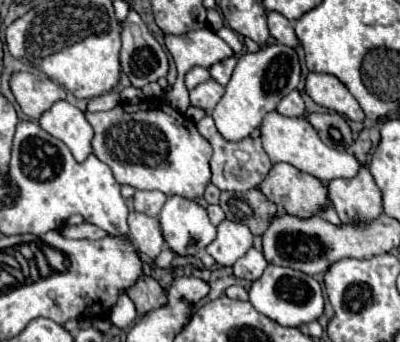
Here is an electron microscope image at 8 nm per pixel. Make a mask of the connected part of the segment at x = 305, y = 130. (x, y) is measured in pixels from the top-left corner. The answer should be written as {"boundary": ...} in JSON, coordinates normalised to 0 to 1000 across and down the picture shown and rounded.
{"boundary":[[[688,322],[658,345],[653,409],[658,409],[663,444],[673,450],[673,462],[683,474],[718,474],[718,480],[738,485],[743,497],[798,520],[803,532],[828,532],[838,520],[883,520],[883,515],[893,515],[893,503],[903,491],[903,474],[883,450],[848,444],[848,439],[813,427],[803,415],[803,404],[793,398],[788,374],[768,351],[718,345],[718,339],[693,333]]]}

